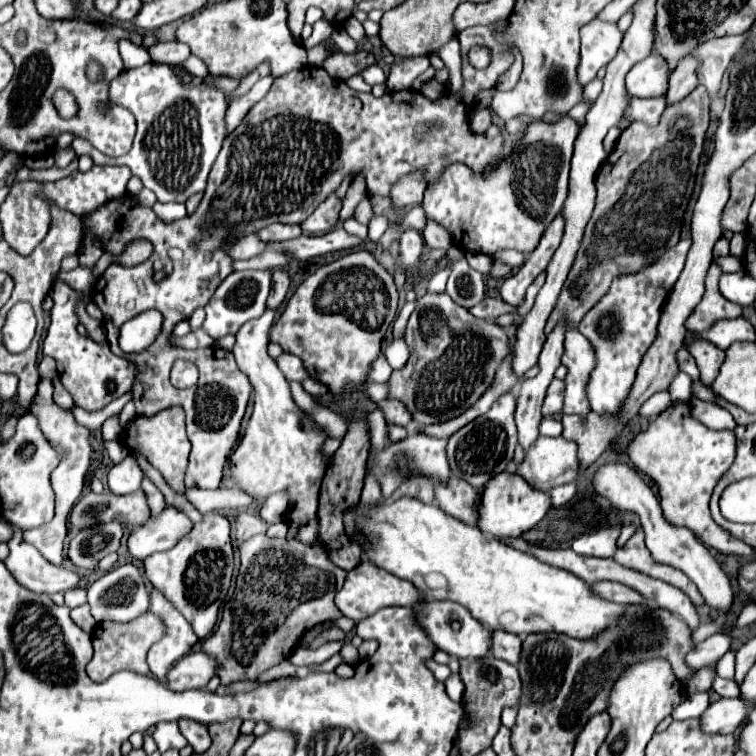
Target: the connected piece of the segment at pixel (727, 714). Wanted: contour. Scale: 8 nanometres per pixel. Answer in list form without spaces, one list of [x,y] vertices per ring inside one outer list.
[[[742,697],[720,699],[710,703],[710,707],[700,715],[700,727],[704,733],[734,733],[748,717],[748,709],[752,707],[748,707]]]

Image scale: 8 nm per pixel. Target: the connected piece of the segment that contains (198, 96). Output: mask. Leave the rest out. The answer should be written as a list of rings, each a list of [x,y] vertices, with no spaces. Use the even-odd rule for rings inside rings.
[[[146,63],[136,69],[124,69],[108,89],[108,99],[128,109],[136,117],[136,137],[130,153],[124,157],[108,157],[100,153],[88,139],[76,137],[72,149],[76,155],[90,155],[96,165],[126,165],[142,179],[144,187],[154,191],[158,201],[188,201],[206,189],[208,173],[226,139],[224,113],[228,93],[212,83],[184,85],[176,71],[162,63]]]

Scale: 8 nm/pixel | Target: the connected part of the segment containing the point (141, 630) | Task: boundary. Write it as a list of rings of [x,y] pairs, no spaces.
[[[144,613],[138,619],[130,621],[130,623],[100,623],[94,629],[92,635],[92,643],[94,643],[94,657],[86,667],[86,673],[92,681],[106,681],[112,673],[122,671],[122,669],[132,669],[138,671],[142,675],[148,675],[148,665],[146,665],[146,653],[148,649],[160,641],[164,635],[164,627],[162,623],[156,619],[156,615],[152,613]]]

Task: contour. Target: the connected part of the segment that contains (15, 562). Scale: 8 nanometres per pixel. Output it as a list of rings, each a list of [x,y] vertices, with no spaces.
[[[14,529],[16,535],[8,541],[8,557],[4,559],[6,569],[16,577],[18,583],[36,593],[68,591],[78,585],[80,575],[48,563],[36,547],[22,539],[22,531]]]

